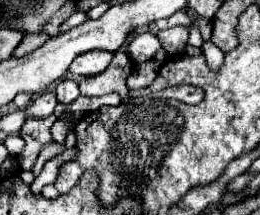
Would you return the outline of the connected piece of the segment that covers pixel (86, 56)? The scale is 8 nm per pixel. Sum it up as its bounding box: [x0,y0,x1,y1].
[70,51,112,77]

